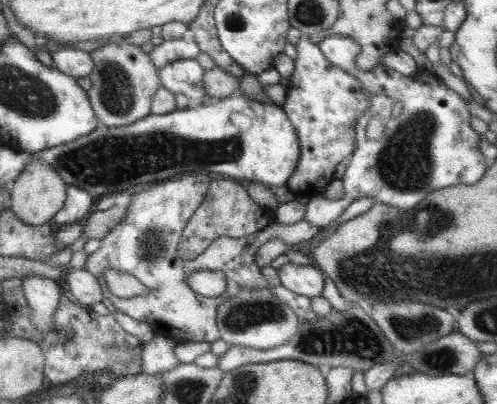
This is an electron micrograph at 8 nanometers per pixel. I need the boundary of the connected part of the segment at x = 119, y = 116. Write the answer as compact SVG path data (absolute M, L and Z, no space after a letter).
M111 38L109 42L111 44L105 43L89 52L92 68L87 77L91 88L86 93L99 124L118 127L141 120L150 113L152 97L160 80L149 54L142 52L139 46L127 44L122 39Z

